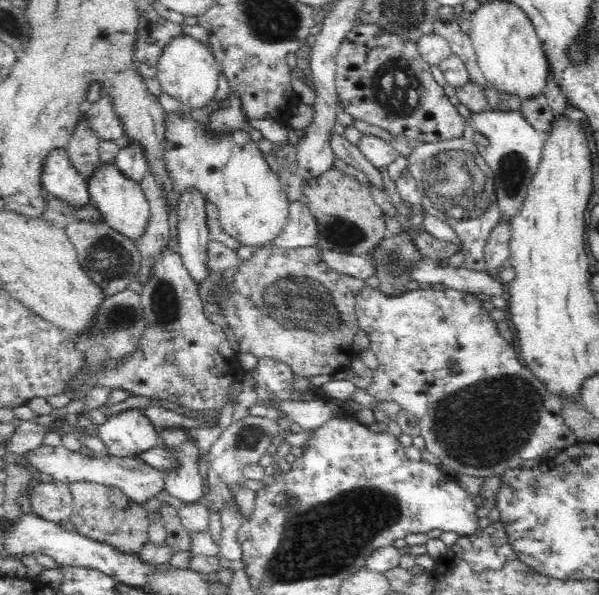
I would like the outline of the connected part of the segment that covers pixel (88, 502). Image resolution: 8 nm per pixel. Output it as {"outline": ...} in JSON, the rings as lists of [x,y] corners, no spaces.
{"outline":[[[88,482],[69,483],[69,488],[75,502],[70,520],[76,526],[76,533],[132,554],[137,554],[148,542],[151,522],[146,510],[121,489]]]}

